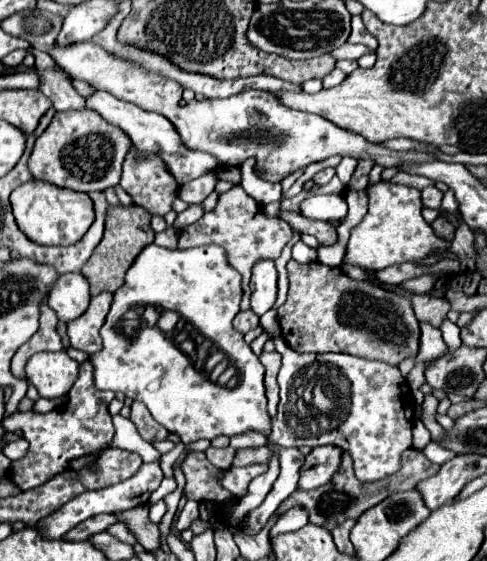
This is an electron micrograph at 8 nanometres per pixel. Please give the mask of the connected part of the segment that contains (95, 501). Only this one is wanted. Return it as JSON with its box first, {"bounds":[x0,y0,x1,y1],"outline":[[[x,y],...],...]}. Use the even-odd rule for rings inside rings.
{"bounds":[37,462,163,538],"outline":[[[159,462],[143,464],[135,476],[131,476],[131,478],[125,480],[125,482],[119,482],[119,485],[85,492],[85,494],[73,498],[73,500],[67,502],[63,508],[59,508],[59,512],[57,512],[55,516],[47,516],[47,520],[41,520],[41,522],[37,524],[37,530],[41,532],[43,538],[61,538],[67,530],[71,530],[73,526],[77,526],[77,524],[91,516],[101,513],[115,513],[119,512],[119,510],[129,510],[129,508],[135,508],[135,506],[139,506],[139,504],[145,504],[145,502],[149,500],[151,492],[155,492],[155,490],[159,488],[161,480],[163,480],[163,472],[161,472],[161,468],[159,468]]]}

